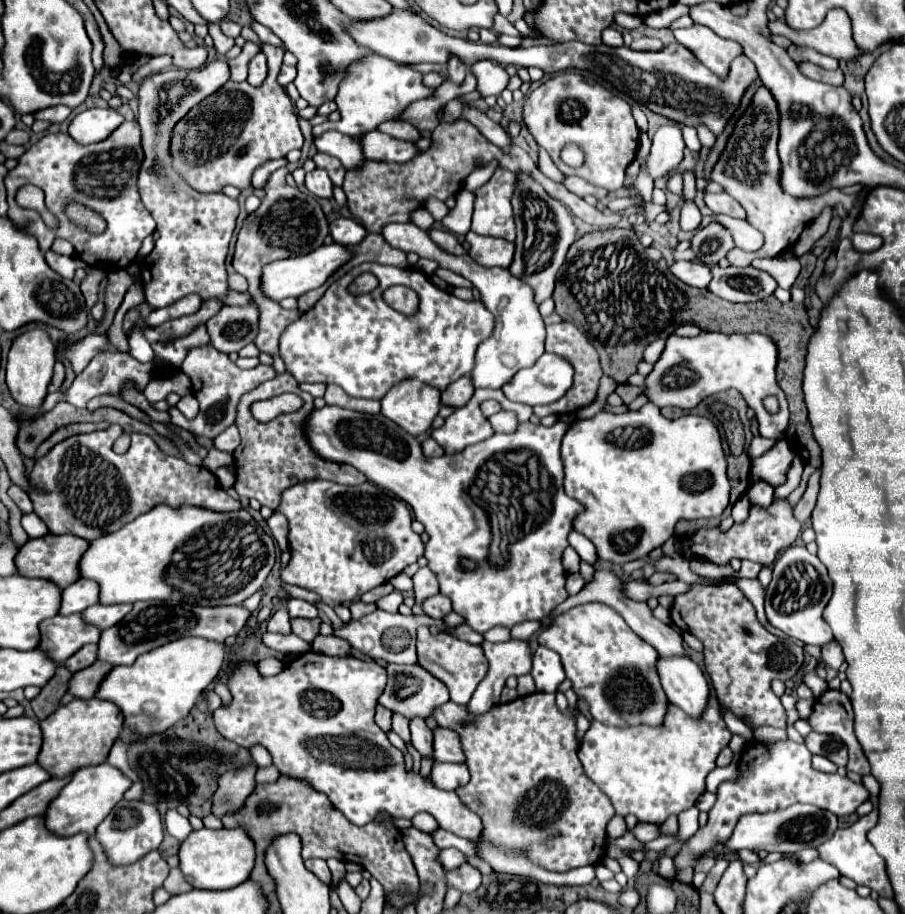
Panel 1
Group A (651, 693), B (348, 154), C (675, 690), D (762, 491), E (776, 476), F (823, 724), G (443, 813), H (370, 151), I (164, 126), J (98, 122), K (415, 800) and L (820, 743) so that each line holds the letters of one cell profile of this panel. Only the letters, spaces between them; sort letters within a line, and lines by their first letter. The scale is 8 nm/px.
A
B
C
D
E
F
G K
H
I
J
L

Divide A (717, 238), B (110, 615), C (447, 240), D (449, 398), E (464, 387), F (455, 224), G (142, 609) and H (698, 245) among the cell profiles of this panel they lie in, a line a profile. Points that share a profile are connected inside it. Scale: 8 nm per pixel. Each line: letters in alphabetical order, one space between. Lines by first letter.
A H
B
C
D E
F
G

